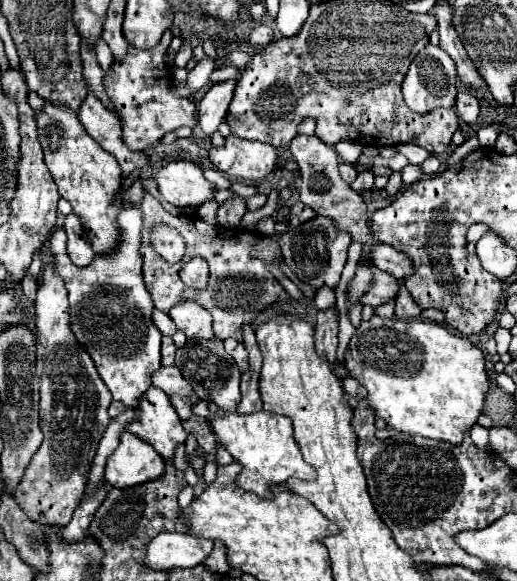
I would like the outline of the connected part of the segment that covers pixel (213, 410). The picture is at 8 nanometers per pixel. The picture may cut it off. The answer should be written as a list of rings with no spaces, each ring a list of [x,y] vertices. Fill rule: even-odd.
[[[198,401],[198,403],[194,405],[194,415],[212,419],[216,413],[218,413],[218,405],[214,405],[214,401]]]

